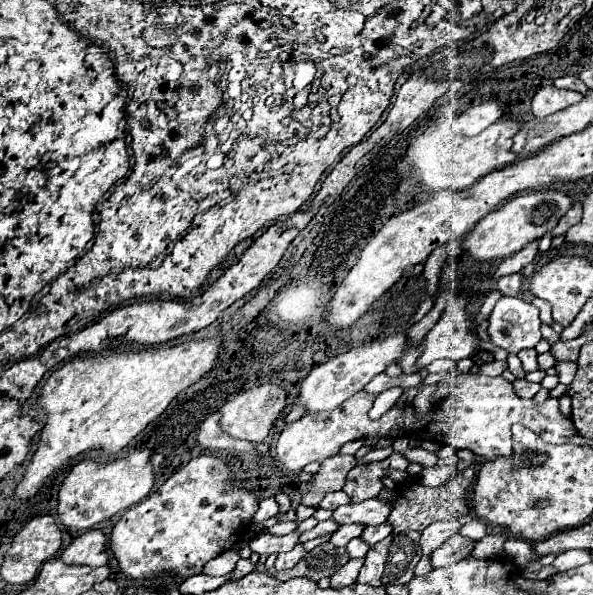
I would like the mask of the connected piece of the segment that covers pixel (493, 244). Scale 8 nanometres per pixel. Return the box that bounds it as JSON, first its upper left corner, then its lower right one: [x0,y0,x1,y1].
[461,190,573,262]

